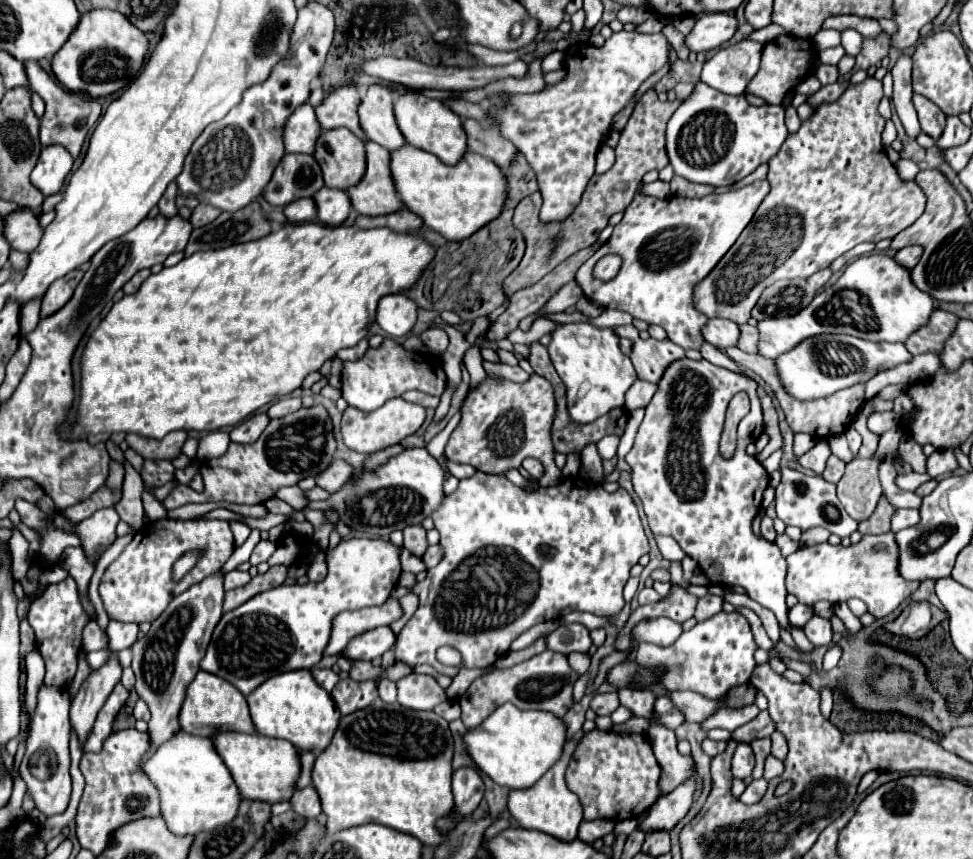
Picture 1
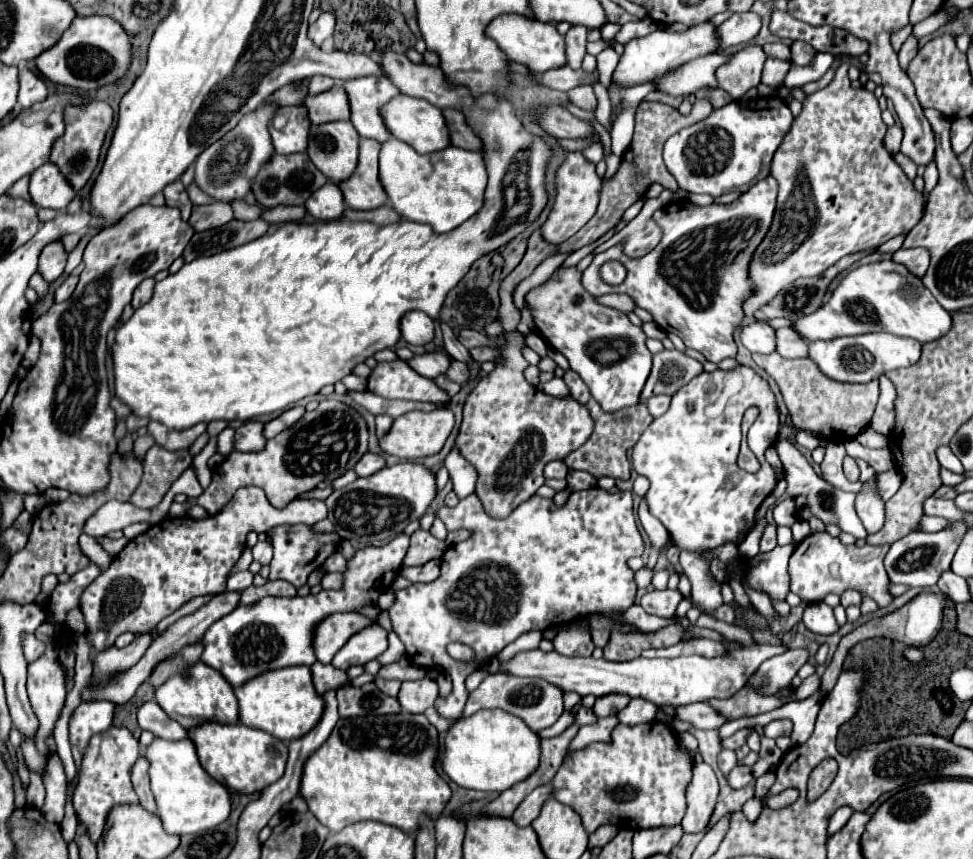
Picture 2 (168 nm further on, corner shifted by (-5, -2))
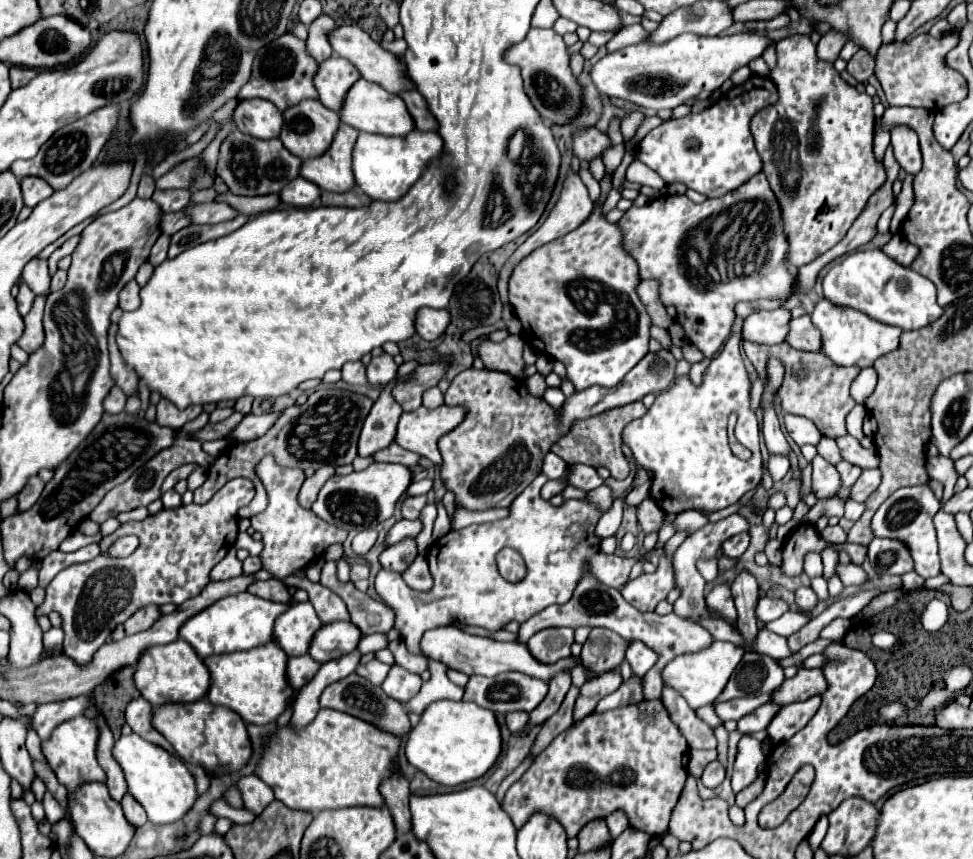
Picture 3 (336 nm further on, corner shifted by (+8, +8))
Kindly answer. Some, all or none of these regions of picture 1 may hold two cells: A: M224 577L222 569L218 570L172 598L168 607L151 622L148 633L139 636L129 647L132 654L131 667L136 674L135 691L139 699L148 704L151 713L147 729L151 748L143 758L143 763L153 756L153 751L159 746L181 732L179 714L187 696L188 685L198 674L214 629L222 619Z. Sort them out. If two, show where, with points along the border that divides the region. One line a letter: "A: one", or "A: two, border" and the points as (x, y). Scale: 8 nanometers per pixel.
A: one

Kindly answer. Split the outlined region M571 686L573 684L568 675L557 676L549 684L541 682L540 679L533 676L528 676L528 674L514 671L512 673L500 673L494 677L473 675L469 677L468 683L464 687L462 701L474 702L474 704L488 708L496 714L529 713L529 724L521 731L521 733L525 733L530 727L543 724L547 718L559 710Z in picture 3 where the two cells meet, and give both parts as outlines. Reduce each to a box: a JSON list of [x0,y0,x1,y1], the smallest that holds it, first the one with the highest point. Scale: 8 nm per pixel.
[[462,671,549,714],[521,675,573,733]]

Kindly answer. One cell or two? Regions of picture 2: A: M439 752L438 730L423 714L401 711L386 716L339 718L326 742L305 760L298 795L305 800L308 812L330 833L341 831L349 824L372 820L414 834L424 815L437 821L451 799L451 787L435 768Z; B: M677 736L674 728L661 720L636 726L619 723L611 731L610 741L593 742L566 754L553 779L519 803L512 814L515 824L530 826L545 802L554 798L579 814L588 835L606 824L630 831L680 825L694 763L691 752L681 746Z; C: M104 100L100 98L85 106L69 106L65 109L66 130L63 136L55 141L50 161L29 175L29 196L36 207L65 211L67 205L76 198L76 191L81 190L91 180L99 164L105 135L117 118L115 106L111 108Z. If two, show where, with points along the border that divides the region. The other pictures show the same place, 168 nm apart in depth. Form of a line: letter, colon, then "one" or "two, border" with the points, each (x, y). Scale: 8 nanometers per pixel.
A: one
B: one
C: two, border (50, 160), (63, 176), (75, 191)

